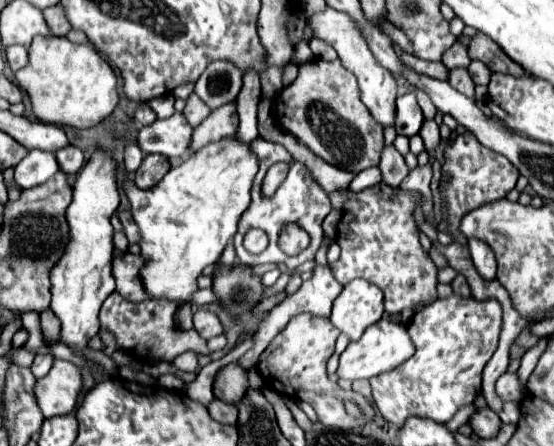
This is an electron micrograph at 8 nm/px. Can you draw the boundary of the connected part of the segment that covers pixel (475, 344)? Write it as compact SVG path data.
M455 293L415 313L407 325L415 353L393 371L371 379L373 401L379 413L401 427L411 415L447 423L461 407L471 405L481 391L481 371L497 349L501 317L499 301L475 301Z

